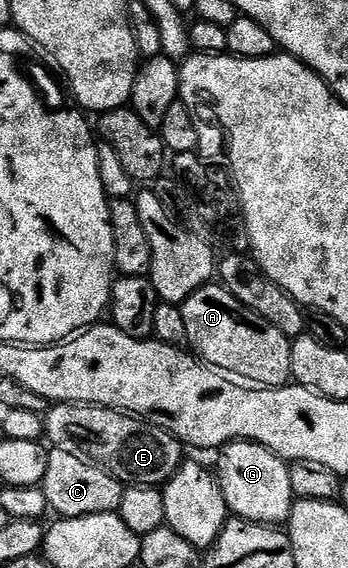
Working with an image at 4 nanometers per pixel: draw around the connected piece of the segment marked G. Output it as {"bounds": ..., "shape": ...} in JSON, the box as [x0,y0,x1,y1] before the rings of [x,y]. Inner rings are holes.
{"bounds":[214,441,294,527],"shape":[[[232,441],[219,450],[218,456],[220,458],[216,461],[214,476],[228,504],[229,514],[235,515],[241,521],[255,521],[257,525],[276,527],[287,522],[294,498],[290,491],[289,466],[281,457],[274,456],[269,449],[255,445],[252,441]]]}

